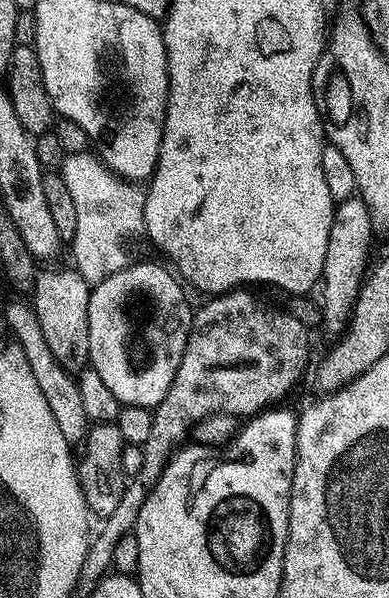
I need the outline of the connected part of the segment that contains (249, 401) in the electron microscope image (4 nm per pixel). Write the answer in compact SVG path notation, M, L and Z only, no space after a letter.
M235 290L215 295L207 299L210 301L202 309L195 311L176 378L172 378L168 394L152 409L152 428L146 444L142 445L142 465L136 482L127 483L116 510L101 521L102 529L99 532L97 529L86 551L83 581L97 582L111 571L116 542L124 534L133 532L147 491L158 481L175 449L191 435L195 422L221 412L249 418L281 401L278 399L286 395L301 376L310 354L307 325L297 320L293 312L281 312L257 300L250 292L253 291Z

